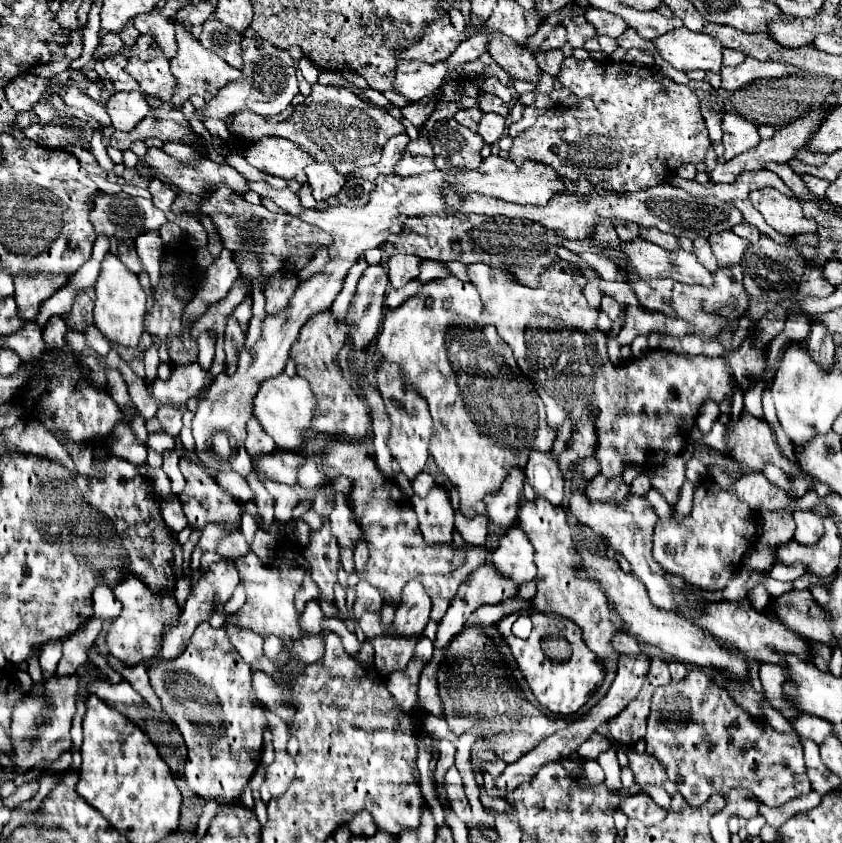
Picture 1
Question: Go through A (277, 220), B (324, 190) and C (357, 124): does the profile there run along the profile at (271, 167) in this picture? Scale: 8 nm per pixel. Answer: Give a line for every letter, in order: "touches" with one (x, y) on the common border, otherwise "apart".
A: apart
B: touches (306, 173)
C: touches (283, 138)

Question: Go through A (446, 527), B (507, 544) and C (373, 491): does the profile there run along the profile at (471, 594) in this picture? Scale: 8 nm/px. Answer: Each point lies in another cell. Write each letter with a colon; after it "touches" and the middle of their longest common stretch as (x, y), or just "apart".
A: apart
B: touches (506, 576)
C: touches (468, 577)

